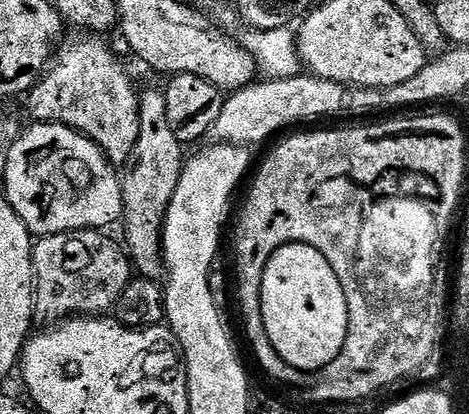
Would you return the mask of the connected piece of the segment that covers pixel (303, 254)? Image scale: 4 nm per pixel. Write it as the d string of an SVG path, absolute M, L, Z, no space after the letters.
M305 242L278 246L263 272L261 319L275 352L300 372L318 372L336 360L348 332L347 301L323 252Z

